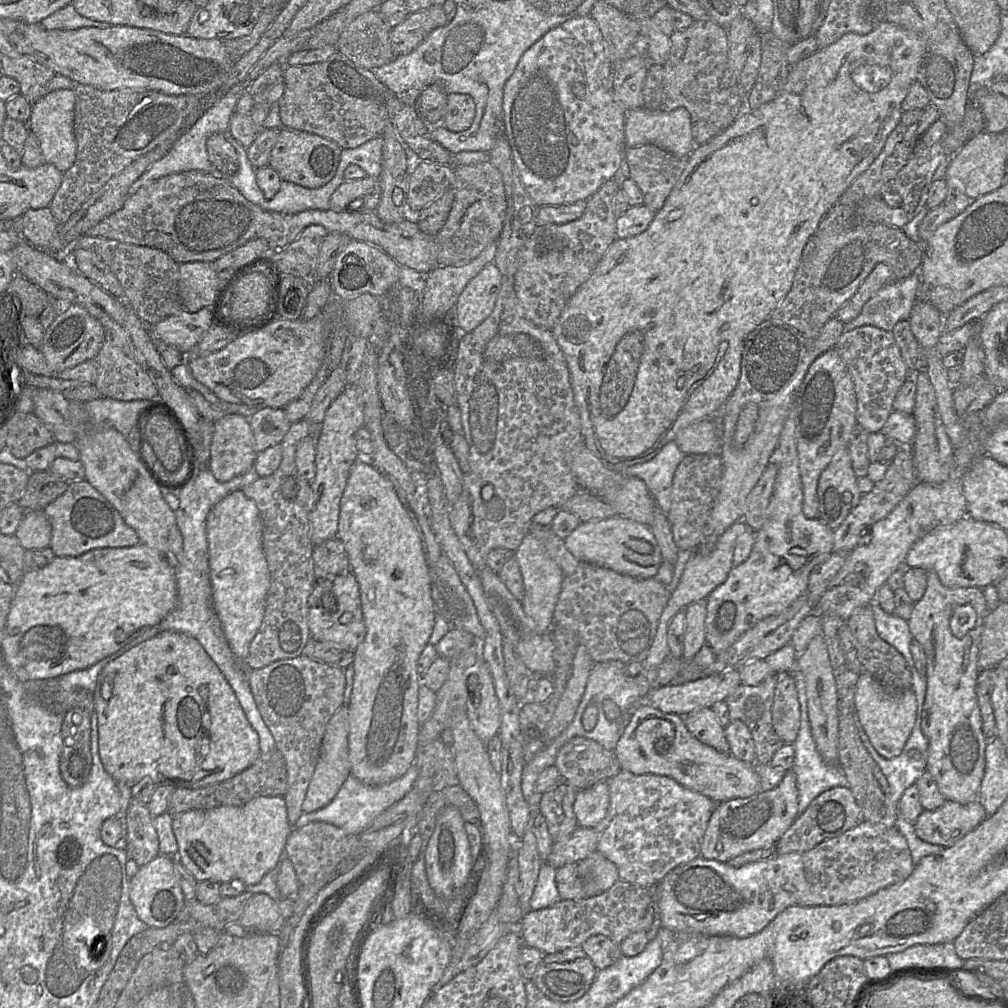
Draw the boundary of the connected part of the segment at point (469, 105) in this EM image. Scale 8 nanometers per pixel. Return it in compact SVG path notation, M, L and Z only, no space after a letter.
M467 94L447 95L446 113L440 123L452 132L467 130L473 123L476 113L474 99Z

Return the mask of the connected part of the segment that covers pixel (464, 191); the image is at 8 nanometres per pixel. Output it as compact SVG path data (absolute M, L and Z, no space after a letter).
M486 161L475 165L454 167L449 189L454 193L454 200L445 224L435 235L437 261L439 266L461 266L476 258L500 237L507 209L505 187L500 171L490 161Z

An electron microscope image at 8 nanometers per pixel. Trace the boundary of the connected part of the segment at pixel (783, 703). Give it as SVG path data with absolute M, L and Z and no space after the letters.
M788 672L777 673L778 682L772 704L772 724L785 744L792 744L800 725L800 703L795 680Z

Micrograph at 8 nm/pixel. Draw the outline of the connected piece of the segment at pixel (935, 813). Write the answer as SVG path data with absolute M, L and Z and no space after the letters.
M978 799L967 804L945 800L939 808L921 812L914 822L915 833L925 842L949 847L976 828L986 817L987 813Z

